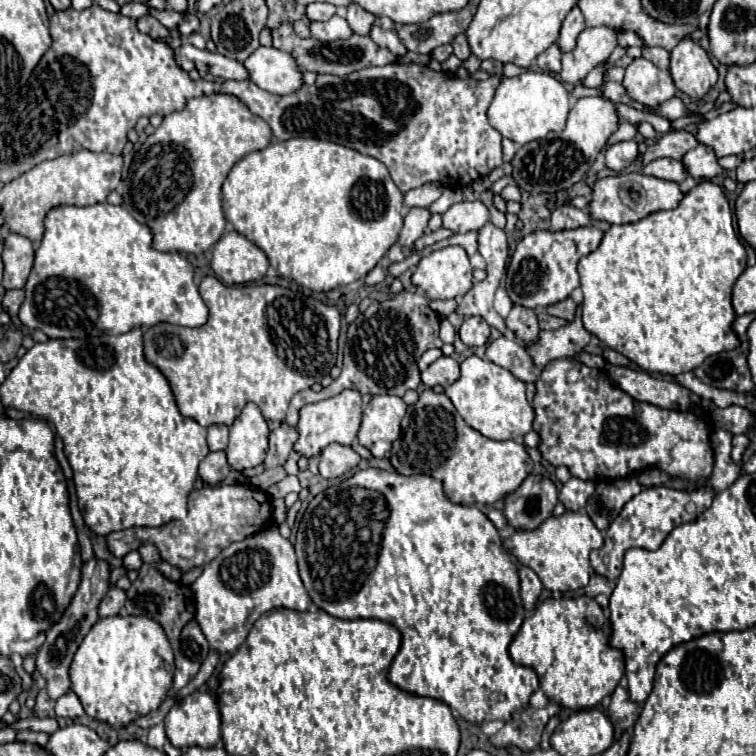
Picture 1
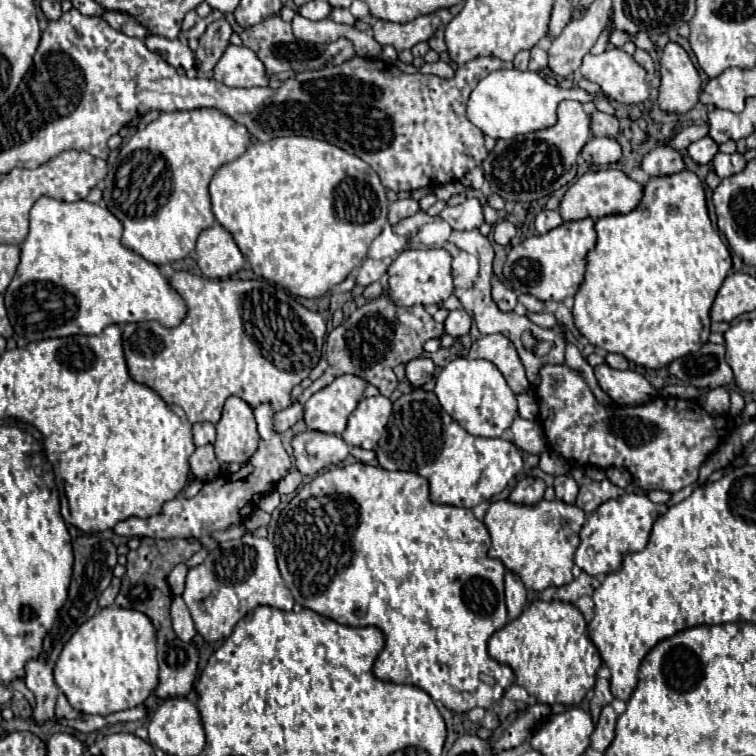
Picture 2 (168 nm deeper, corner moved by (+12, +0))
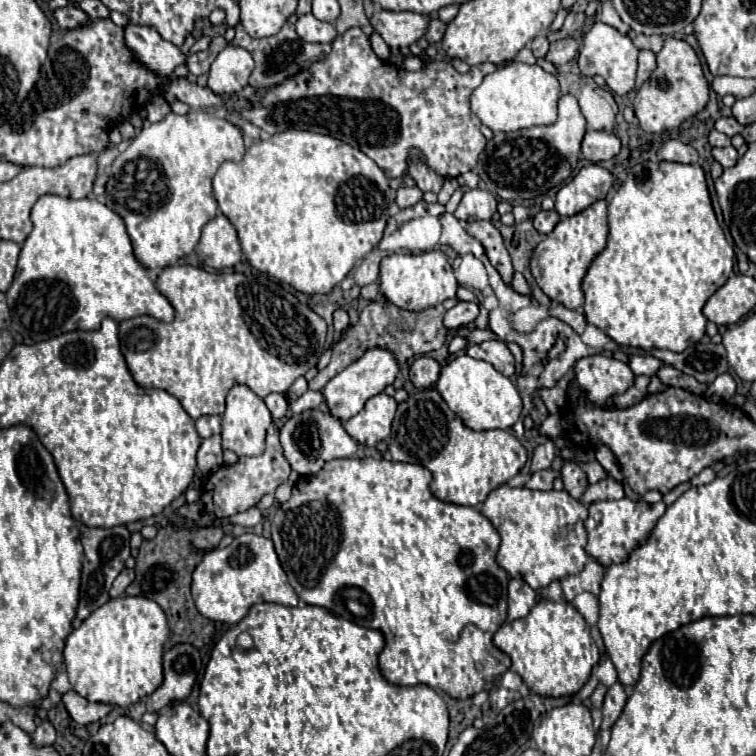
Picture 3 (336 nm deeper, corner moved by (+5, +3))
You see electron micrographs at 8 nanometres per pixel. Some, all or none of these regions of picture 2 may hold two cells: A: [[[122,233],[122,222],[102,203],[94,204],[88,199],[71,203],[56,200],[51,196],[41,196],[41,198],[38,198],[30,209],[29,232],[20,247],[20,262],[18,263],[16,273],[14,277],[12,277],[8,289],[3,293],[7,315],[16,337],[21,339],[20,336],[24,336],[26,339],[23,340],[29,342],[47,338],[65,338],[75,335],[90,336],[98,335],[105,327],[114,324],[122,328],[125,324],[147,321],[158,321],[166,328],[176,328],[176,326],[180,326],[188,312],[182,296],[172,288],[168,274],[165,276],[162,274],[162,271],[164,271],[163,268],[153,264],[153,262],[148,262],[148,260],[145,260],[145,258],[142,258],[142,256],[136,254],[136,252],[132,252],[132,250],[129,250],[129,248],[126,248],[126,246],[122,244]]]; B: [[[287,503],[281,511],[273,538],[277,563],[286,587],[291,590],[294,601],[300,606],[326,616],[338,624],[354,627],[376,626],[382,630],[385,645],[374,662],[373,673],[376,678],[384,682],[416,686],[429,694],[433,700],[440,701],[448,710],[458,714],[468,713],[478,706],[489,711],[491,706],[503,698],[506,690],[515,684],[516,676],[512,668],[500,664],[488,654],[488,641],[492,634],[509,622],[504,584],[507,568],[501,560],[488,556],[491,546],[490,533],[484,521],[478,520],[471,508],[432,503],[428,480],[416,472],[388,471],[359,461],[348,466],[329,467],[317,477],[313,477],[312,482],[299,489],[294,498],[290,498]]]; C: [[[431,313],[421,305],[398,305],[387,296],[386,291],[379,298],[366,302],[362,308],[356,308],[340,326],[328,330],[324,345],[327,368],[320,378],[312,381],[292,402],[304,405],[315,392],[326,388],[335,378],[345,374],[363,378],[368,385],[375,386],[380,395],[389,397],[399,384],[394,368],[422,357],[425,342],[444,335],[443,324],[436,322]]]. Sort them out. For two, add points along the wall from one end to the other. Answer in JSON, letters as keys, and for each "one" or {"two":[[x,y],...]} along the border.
{"A":"one","B":"one","C":"one"}

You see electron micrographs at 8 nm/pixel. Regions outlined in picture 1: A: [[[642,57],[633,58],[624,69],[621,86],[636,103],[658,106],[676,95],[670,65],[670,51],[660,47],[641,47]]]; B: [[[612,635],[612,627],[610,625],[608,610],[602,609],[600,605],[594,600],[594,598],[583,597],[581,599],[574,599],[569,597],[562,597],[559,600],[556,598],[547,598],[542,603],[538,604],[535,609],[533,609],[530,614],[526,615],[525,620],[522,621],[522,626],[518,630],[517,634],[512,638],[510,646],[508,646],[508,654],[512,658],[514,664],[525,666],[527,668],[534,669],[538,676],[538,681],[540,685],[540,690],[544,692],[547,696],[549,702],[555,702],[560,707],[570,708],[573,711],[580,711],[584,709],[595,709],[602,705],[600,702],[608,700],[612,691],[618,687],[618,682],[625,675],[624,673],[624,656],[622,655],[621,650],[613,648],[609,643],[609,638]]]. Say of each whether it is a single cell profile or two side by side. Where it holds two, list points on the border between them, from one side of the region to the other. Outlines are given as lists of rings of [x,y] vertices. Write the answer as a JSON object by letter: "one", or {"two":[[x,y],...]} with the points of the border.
{"A":{"two":[[642,57],[645,57],[660,68],[668,69]]},"B":"one"}

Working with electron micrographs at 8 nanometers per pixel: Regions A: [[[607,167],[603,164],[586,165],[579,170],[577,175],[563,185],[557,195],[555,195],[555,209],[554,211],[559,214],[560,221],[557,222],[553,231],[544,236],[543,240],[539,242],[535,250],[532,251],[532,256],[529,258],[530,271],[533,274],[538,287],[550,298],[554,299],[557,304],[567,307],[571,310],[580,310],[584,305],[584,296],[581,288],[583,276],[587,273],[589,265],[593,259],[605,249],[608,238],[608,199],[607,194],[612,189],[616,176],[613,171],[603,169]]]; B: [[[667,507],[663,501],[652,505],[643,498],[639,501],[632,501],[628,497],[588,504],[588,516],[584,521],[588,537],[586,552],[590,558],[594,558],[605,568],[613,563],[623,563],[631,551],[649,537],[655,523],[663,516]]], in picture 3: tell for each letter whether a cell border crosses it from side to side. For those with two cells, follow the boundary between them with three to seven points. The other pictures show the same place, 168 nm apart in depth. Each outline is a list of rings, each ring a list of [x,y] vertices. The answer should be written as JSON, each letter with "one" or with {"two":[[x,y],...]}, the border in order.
{"A":{"two":[[606,198],[595,200],[585,208],[560,219]]},"B":"one"}

